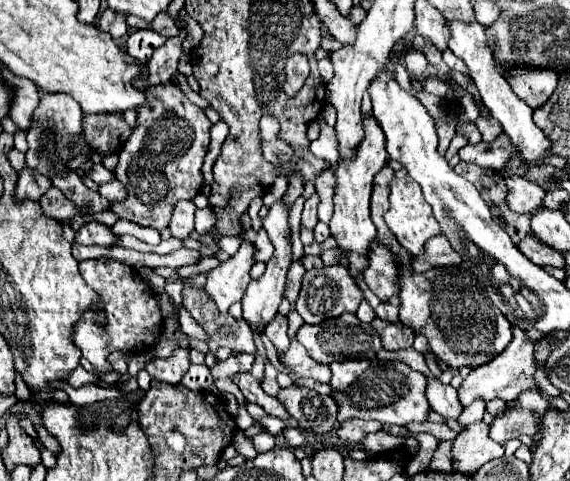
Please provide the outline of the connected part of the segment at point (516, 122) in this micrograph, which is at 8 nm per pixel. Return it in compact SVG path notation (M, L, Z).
M447 22L447 26L449 26L451 34L453 34L453 42L449 42L451 52L467 64L467 68L471 72L471 78L473 78L479 94L481 94L481 100L483 100L485 108L503 126L503 132L509 136L511 144L517 148L519 156L525 162L537 162L537 160L549 158L553 154L551 142L545 136L545 132L533 124L533 118L531 118L533 110L525 102L521 102L521 98L511 90L509 82L497 70L497 66L493 66L493 54L489 50L489 44L487 44L487 38L485 38L485 28L481 24L477 24L477 22L471 24L471 26L465 26L463 22Z

